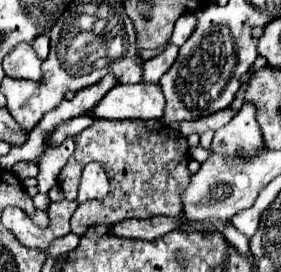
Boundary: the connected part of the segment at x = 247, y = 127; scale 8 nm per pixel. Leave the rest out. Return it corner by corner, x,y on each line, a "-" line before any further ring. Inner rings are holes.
243,104
237,116
215,132
211,142
211,152
217,154
237,154
237,156
257,156
263,152
263,138
255,122
253,104

